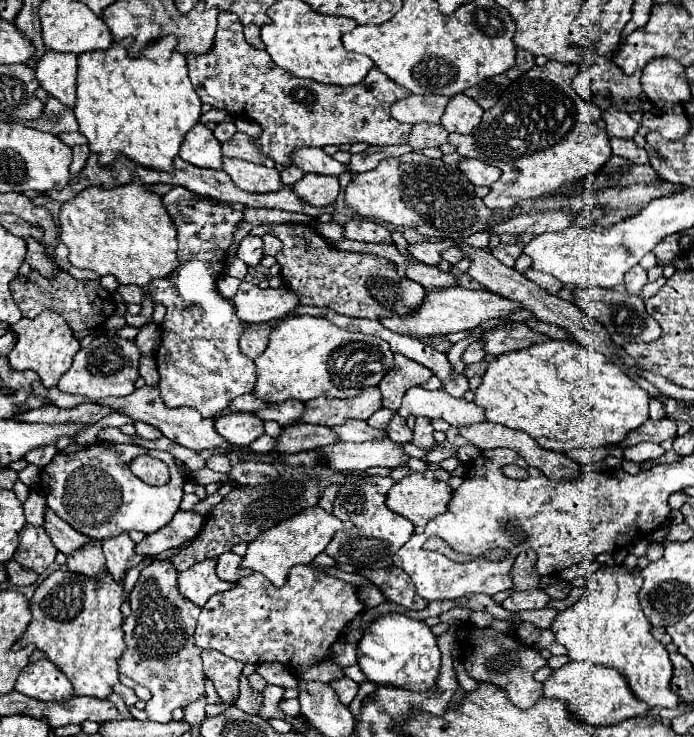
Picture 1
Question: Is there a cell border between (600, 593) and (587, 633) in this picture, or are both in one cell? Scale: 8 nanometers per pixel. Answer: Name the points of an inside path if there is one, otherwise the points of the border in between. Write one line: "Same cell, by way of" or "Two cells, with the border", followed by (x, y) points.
Same cell, by way of (600, 615)

